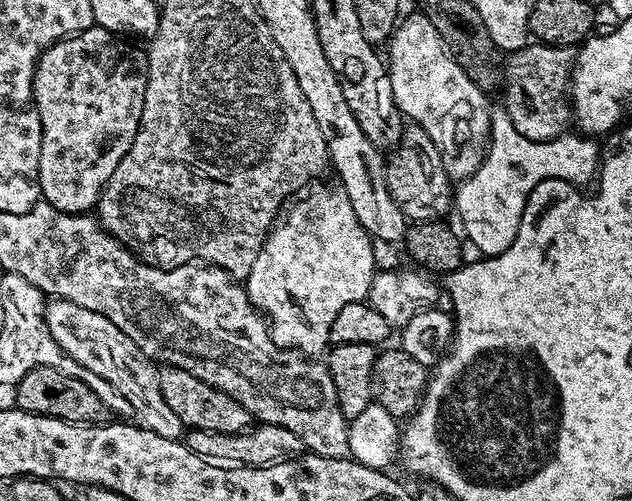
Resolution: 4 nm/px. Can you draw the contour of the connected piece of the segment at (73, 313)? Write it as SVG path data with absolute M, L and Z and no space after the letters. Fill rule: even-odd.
M55 298L45 305L45 320L64 355L110 382L126 398L126 402L130 403L132 412L140 415L138 423L141 428L150 429L152 433L171 440L183 437L186 430L184 424L162 395L157 363L143 354L138 344L119 330L114 322L97 311L88 310L69 300Z

